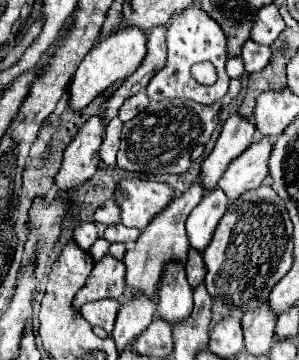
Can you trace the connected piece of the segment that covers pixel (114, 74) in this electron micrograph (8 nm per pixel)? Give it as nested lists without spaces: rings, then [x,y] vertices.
[[[130,26],[110,34],[106,40],[100,40],[98,46],[86,54],[86,58],[80,62],[74,74],[74,80],[70,84],[70,108],[80,110],[88,106],[98,94],[102,94],[116,80],[124,80],[126,76],[134,74],[138,64],[142,64],[144,56],[146,56],[146,34],[140,28]]]

